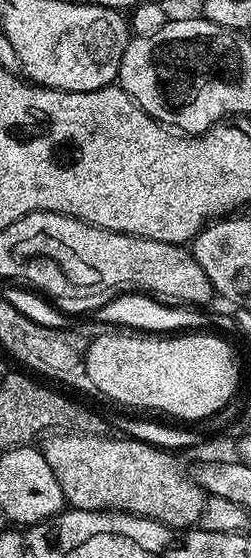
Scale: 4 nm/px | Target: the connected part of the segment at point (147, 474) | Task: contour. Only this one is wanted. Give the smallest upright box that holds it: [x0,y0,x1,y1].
[41,431,209,531]

